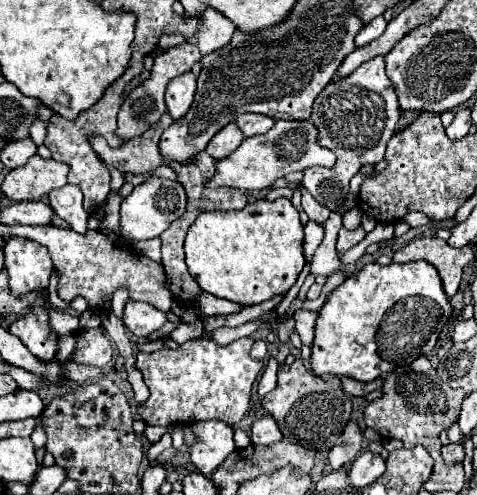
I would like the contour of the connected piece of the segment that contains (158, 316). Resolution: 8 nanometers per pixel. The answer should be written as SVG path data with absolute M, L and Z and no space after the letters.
M127 302L123 308L123 322L135 336L149 336L159 330L167 320L165 312L145 304L145 302Z

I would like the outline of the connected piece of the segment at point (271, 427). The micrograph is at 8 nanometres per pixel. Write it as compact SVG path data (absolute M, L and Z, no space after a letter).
M271 416L255 420L253 426L251 426L251 442L253 444L269 446L269 444L273 444L273 442L277 442L281 438L283 438L283 434L281 434L277 422Z

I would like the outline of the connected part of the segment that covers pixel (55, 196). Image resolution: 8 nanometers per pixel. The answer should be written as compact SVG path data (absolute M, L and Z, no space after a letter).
M65 184L49 192L49 206L57 216L67 220L75 232L87 230L87 212L83 210L83 192L75 184Z

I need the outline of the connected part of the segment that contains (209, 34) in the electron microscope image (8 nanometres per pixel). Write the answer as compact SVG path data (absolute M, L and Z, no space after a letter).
M207 8L201 18L199 18L199 30L197 30L197 46L201 50L201 54L209 54L217 48L223 48L231 36L235 32L235 24L221 16L221 12L217 12L215 8Z

